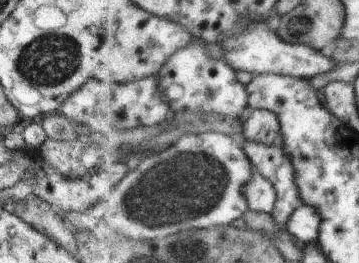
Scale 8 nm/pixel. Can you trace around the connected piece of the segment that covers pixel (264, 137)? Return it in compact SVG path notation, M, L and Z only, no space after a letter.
M257 109L244 124L244 132L240 138L259 141L265 145L276 145L283 140L283 123L277 113L269 109Z

